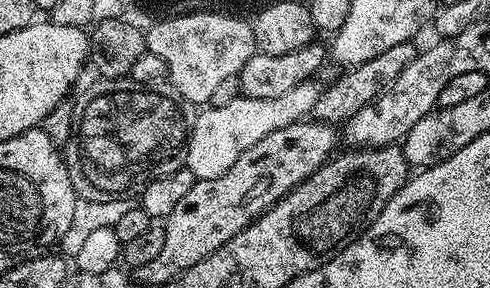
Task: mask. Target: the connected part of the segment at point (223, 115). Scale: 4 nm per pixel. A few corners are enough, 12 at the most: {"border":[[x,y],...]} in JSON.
{"border":[[321,85],[233,100],[193,121],[185,167],[221,177],[266,134],[311,117]]}

